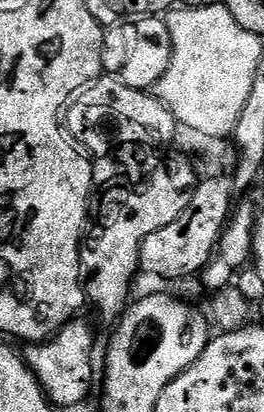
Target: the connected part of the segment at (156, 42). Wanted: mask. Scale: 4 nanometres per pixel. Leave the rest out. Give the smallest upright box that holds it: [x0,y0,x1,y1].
[103,16,172,90]

